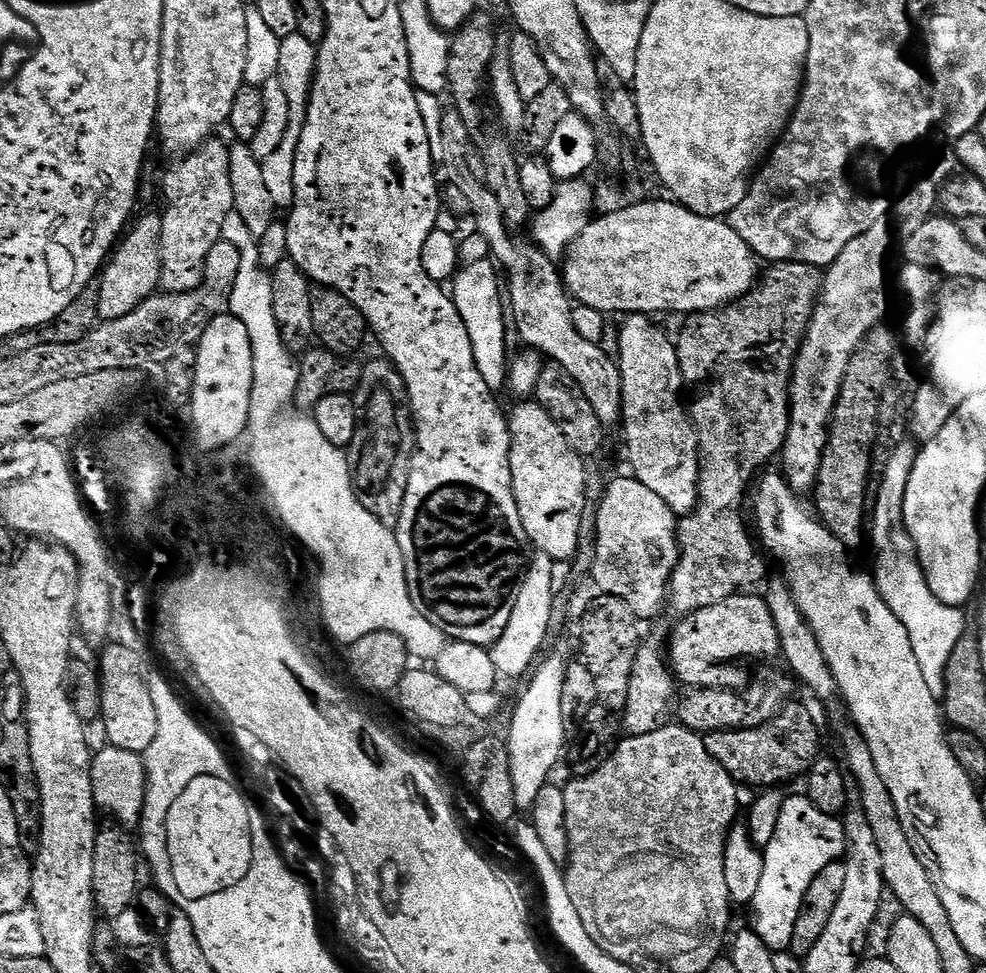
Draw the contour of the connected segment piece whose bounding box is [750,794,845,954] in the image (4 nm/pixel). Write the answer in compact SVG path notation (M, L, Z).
M807 795L785 797L779 813L774 836L763 849L763 874L759 880L758 891L752 899L751 911L754 910L754 932L762 939L765 946L774 954L791 949L794 926L797 924L798 914L805 900L806 890L811 882L830 864L837 863L844 855L845 838L843 823L837 818L822 814L811 802Z

